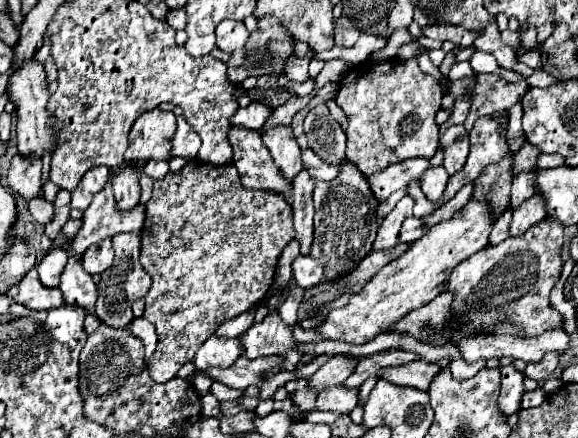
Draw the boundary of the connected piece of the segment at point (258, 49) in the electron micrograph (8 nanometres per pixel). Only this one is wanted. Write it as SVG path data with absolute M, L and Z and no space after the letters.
M263 19L247 45L231 55L227 75L231 83L241 83L251 75L279 75L289 55L293 55L293 37L275 19Z

